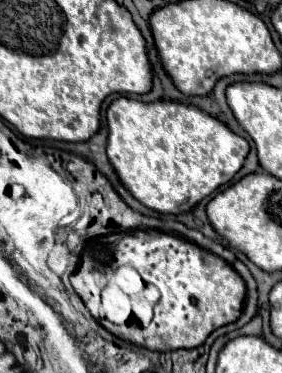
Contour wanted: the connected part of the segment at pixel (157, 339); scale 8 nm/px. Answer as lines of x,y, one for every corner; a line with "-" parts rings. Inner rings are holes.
131,231
131,233
111,233
97,237
87,243
81,255
81,265
71,277
71,285
77,295
83,299
89,313
113,335
143,345
155,351
167,349
195,349
219,327
235,323
241,315
245,301
245,281
241,275
225,263
221,257
213,255
199,245
175,237
171,233
149,233
149,231
-
119,265
131,265
139,271
141,279
159,289
159,301
153,307
153,319
147,327
139,323
115,325
107,321
101,309
101,291
107,285
107,277

